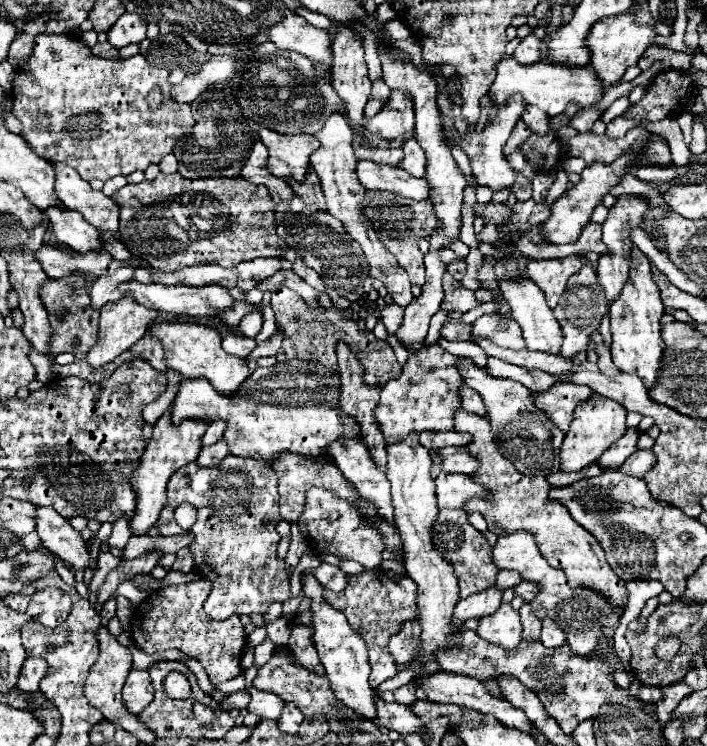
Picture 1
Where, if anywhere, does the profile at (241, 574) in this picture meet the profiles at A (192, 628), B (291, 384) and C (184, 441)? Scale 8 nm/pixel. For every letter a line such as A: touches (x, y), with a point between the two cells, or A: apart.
A: touches (205, 600)
B: touches (248, 457)
C: touches (168, 484)

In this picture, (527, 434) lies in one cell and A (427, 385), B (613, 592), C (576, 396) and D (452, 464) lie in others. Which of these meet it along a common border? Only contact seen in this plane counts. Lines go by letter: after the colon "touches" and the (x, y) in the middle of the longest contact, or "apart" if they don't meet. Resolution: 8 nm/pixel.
A: touches (458, 371)
B: touches (505, 456)
C: touches (547, 414)
D: apart

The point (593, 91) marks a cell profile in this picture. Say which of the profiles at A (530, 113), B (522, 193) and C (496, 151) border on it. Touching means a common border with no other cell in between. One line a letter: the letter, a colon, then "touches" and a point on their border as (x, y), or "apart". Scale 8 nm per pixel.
A: touches (539, 109)
B: apart
C: touches (512, 98)

